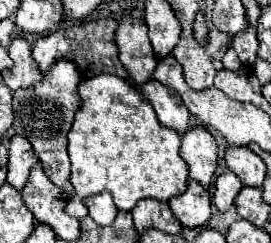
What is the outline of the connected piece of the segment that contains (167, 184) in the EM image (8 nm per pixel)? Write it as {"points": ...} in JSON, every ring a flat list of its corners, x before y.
{"points":[[99,74,79,82,81,108,75,114,73,126,67,134,67,152,71,158,71,178,75,195,69,199,65,212,72,217,84,218,88,211,83,204,84,198,99,194,103,190,111,192,119,210,133,210,141,198,157,198,167,202,173,196,179,196,187,188,187,164,179,156,179,134,173,128,159,124,153,106,139,92,139,88,129,86,125,80,113,74]]}

